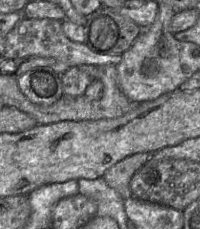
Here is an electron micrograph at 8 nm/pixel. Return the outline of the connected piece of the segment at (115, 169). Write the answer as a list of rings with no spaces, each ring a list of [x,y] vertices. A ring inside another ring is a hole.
[[[136,153],[124,158],[109,168],[103,175],[106,183],[116,190],[123,200],[132,195],[130,181],[134,174],[139,171],[150,159],[152,153]]]

